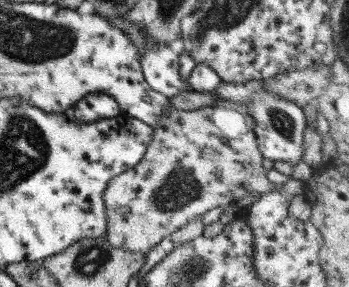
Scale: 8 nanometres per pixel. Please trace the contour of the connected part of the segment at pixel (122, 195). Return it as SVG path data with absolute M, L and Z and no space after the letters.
M218 99L212 106L202 107L192 111L176 109L170 105L168 108L164 108L158 124L154 124L152 128L152 136L150 142L146 145L145 153L142 155L142 159L134 165L130 170L124 171L110 179L110 182L106 184L104 192L102 192L102 200L104 201L104 211L106 211L106 223L107 228L104 238L106 242L114 248L122 249L123 251L130 253L138 253L139 255L145 255L154 245L158 244L164 237L169 236L175 230L180 229L182 226L196 219L198 216L202 216L204 212L216 208L216 206L226 206L230 201L236 201L246 194L264 194L266 191L270 191L274 188L274 184L266 178L266 169L261 167L261 152L258 150L255 141L255 124L252 122L250 115L246 114L246 107L244 105L238 105L230 101L230 99Z

